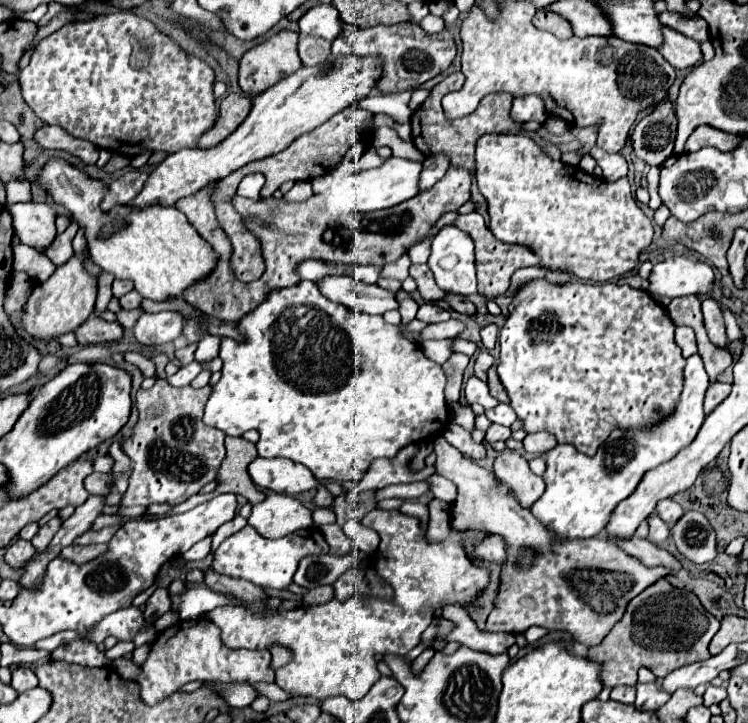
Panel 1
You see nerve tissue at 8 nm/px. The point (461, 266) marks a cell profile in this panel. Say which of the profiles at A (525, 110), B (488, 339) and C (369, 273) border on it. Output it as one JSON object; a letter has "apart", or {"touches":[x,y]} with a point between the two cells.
{"A":"apart","B":"apart","C":"apart"}

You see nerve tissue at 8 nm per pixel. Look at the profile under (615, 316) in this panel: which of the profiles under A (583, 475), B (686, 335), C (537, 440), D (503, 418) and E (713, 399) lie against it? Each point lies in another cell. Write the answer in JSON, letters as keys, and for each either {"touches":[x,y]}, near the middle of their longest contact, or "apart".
{"A":{"touches":[632,428]},"B":{"touches":[678,344]},"C":{"touches":[546,432]},"D":{"touches":[513,411]},"E":"apart"}

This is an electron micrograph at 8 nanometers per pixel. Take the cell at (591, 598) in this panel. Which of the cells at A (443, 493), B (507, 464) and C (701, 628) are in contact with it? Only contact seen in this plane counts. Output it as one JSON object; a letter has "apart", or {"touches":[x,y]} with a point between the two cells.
{"A":{"touches":[452,482]},"B":{"touches":[499,480]},"C":{"touches":[624,611]}}

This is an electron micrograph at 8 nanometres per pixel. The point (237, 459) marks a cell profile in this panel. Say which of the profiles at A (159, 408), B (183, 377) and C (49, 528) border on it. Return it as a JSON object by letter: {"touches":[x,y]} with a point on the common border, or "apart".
{"A":{"touches":[223,458]},"B":"apart","C":"apart"}

